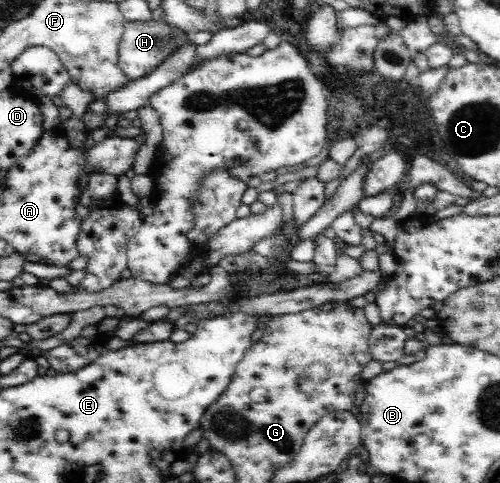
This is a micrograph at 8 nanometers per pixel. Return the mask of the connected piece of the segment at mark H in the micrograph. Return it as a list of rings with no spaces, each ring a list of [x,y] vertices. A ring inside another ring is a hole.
[[[161,19],[157,22],[125,22],[123,35],[119,45],[119,59],[121,71],[125,74],[128,81],[133,81],[142,78],[150,71],[155,69],[155,66],[180,45],[183,45],[187,40],[187,33],[183,33],[178,29],[169,27],[167,23]]]

